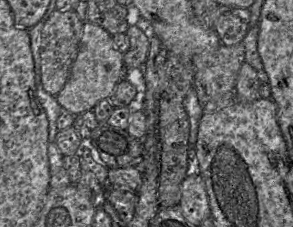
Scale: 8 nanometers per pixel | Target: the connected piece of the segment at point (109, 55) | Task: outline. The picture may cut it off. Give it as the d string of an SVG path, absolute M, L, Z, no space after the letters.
M84 22L79 49L71 66L70 76L60 93L55 96L61 108L73 115L80 115L108 99L122 78L123 54L114 47L112 35L102 27Z

